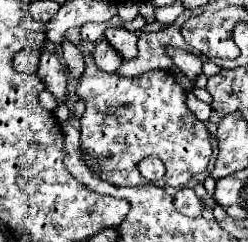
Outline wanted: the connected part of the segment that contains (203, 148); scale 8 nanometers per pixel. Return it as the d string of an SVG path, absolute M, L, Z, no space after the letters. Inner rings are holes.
M84 55L84 73L76 83L76 95L86 105L80 117L80 143L88 157L102 165L102 179L120 187L150 183L136 169L136 163L148 155L160 157L166 165L166 175L158 183L162 187L186 187L192 175L206 171L212 155L210 133L186 107L186 93L170 71L158 69L126 79L118 73L100 71L94 57Z

